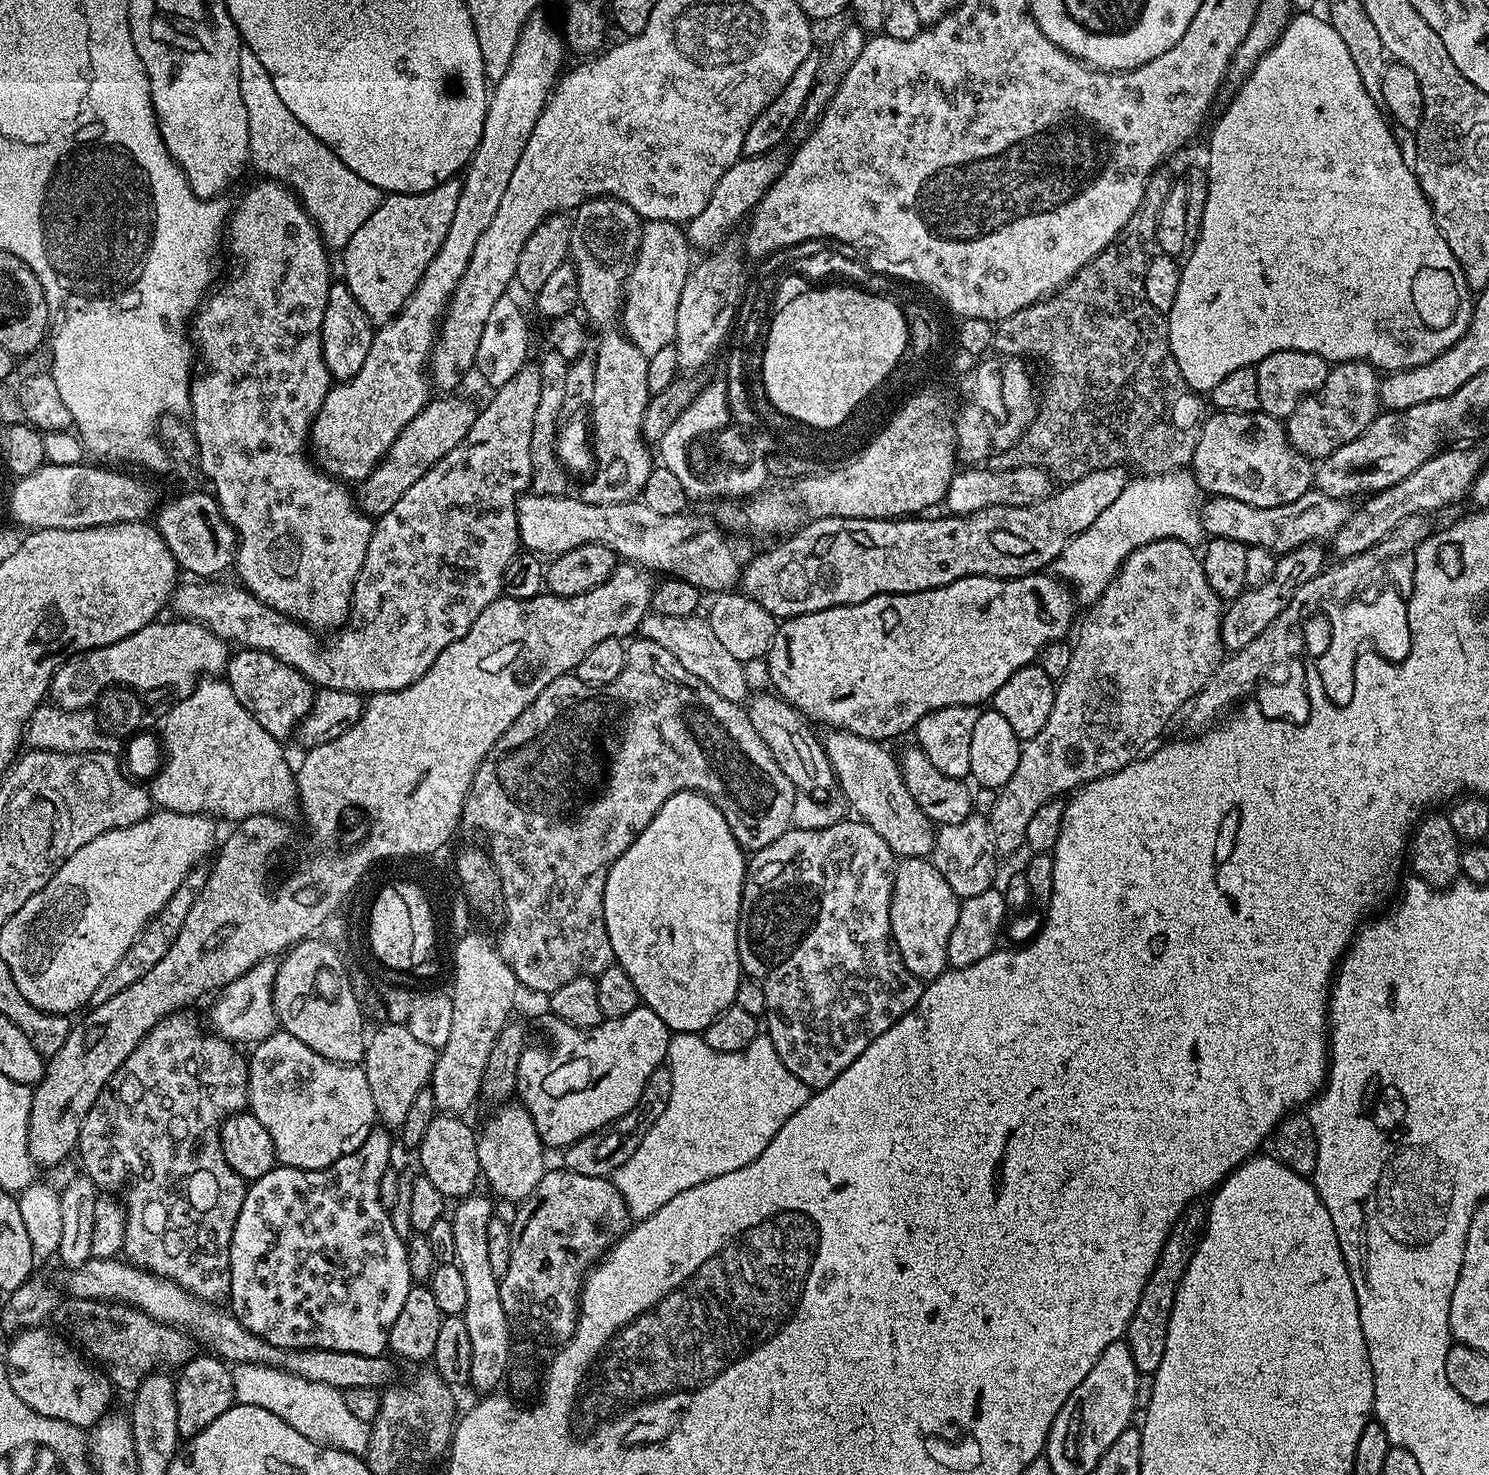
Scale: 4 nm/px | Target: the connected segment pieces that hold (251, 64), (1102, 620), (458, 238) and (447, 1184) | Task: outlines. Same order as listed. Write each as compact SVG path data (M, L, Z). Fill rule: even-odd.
M241 47L238 58L238 90L242 90L242 102L246 105L251 167L256 167L261 177L278 180L291 188L316 223L325 245L332 250L343 250L350 238L354 238L358 226L380 208L385 193L378 186L370 186L366 178L358 178L330 146L314 138L314 134L286 110L286 102L278 98L278 90L274 90L266 66L258 62L258 54L246 47Z
M1155 540L1134 550L1105 592L1085 611L1088 613L1084 621L1083 616L1079 621L1072 644L1070 670L1056 684L1050 718L1046 718L1046 726L1034 738L1023 741L1018 767L1010 782L999 789L994 810L986 817L996 839L997 853L1016 852L1025 847L1026 826L1038 806L1139 760L1145 749L1161 739L1159 736L1172 715L1204 689L1220 665L1222 601L1210 582L1206 582L1201 557L1192 551L1193 547L1181 540Z
M534 14L528 20L506 74L491 89L486 122L482 126L482 138L466 165L458 194L458 207L454 210L454 222L450 222L450 230L446 230L446 238L442 238L438 254L434 254L430 266L426 266L414 294L410 294L399 314L375 329L370 351L366 353L366 362L362 362L362 370L358 370L358 374L348 380L333 383L318 414L312 419L310 452L320 471L328 473L329 476L335 476L345 482L365 480L380 465L380 459L388 453L390 446L394 446L398 434L402 434L408 423L428 405L432 346L436 342L443 314L448 308L448 300L454 294L462 274L466 274L466 266L470 266L470 254L474 254L478 238L482 238L486 226L490 226L494 214L498 214L498 205L506 195L506 186L510 186L514 166L518 166L518 158L522 158L522 150L526 150L526 142L530 142L534 122L538 122L542 110L548 105L548 97L552 95L553 88L562 76L560 67L564 64L564 52L566 53L563 35L557 29L555 32L554 29L548 28L547 18L540 15Z
M438 1114L430 1122L426 1134L422 1136L422 1142L418 1149L420 1155L419 1171L434 1187L438 1189L449 1201L459 1202L466 1196L473 1195L477 1191L476 1183L482 1180L480 1163L478 1162L478 1136L467 1124L467 1119L456 1114Z

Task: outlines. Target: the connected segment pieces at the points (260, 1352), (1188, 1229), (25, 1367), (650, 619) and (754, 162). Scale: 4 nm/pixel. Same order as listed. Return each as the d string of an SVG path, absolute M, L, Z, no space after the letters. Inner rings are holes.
M120 1258L87 1260L69 1276L72 1276L68 1280L68 1288L72 1291L69 1293L75 1299L128 1304L160 1324L187 1330L197 1341L200 1339L208 1347L205 1349L209 1353L219 1356L232 1366L261 1364L271 1368L283 1368L285 1372L296 1374L298 1378L306 1378L310 1382L326 1382L326 1386L334 1386L341 1390L354 1386L383 1390L393 1383L393 1361L387 1355L367 1356L321 1348L279 1348L246 1330L246 1326L242 1326L242 1322L238 1322L238 1318L232 1315L231 1311L218 1306L206 1306L203 1300L192 1296L172 1280L155 1276L153 1272L137 1268L135 1264L129 1264Z
M1193 1202L1180 1215L1172 1232L1162 1246L1162 1254L1142 1290L1142 1298L1138 1298L1138 1310L1134 1310L1134 1318L1130 1318L1126 1333L1126 1342L1130 1346L1130 1355L1134 1358L1134 1366L1141 1373L1153 1373L1162 1366L1162 1353L1166 1350L1166 1330L1170 1322L1170 1310L1174 1306L1174 1298L1178 1286L1182 1282L1182 1274L1186 1274L1186 1266L1190 1266L1190 1258L1194 1258L1194 1250L1200 1243L1202 1229L1206 1219L1206 1208L1203 1203Z
M41 1326L17 1332L11 1337L12 1345L6 1357L10 1386L14 1386L14 1394L18 1394L18 1398L22 1398L30 1410L46 1418L58 1418L61 1424L91 1429L113 1407L114 1385L99 1367L89 1363L63 1335L55 1336L48 1330Z
M652 612L642 618L638 629L639 635L650 642L658 642L658 646L666 646L690 674L702 678L710 690L718 690L722 698L730 702L743 705L749 699L748 676L744 673L745 665L734 654L730 654L722 647L722 642L710 630L707 619L703 615L697 614L686 618L674 618L664 616L660 612ZM745 699L745 700L744 700Z
M778 147L757 156L741 155L740 159L734 162L734 166L730 166L730 170L726 170L726 174L722 174L722 178L718 178L718 186L714 186L714 190L710 194L710 202L706 202L706 210L702 210L702 214L687 221L686 235L688 243L692 245L693 249L715 249L717 247L716 239L728 227L738 223L740 219L741 223L751 213L759 200L766 194L766 190L770 190L772 183L784 171L784 165L790 159L789 153L787 151L784 153L784 151L783 147Z

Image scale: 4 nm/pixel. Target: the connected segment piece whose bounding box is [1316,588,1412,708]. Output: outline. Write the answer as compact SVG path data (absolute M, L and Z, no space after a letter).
M1388 588L1375 600L1358 602L1332 602L1328 608L1330 636L1318 658L1316 675L1322 682L1323 694L1334 706L1348 706L1354 698L1358 652L1364 644L1370 644L1387 663L1400 663L1409 657L1412 635L1410 634L1408 603L1398 591Z

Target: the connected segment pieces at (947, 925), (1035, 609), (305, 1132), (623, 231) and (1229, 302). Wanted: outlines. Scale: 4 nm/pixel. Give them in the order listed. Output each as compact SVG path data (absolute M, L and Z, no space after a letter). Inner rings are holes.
M906 856L897 863L890 902L892 941L906 970L921 982L937 980L949 967L946 946L950 946L950 933L954 931L954 922L958 922L960 902L961 897L950 890L950 882L938 874L931 859Z
M1048 574L1019 576L1016 580L999 580L993 576L967 576L934 590L922 590L914 594L882 594L870 598L866 602L858 602L850 606L834 606L810 614L790 616L777 623L774 642L768 647L766 657L768 680L773 684L771 687L774 689L775 695L781 696L786 703L793 704L809 721L815 722L817 725L819 725L818 723L825 724L823 727L828 730L858 734L867 740L889 742L888 740L902 735L903 732L911 733L915 729L916 723L934 710L959 704L980 706L983 705L983 700L984 703L991 701L998 686L1002 686L1002 682L1006 682L1006 678L1010 678L1010 674L1014 674L1025 668L1027 664L1033 663L1048 644L1054 643L1055 640L1065 639L1069 635L1067 632L1073 631L1074 621L1077 619L1076 608L1078 609L1077 601L1073 595L1071 598L1067 592L1070 593L1067 583Z
M283 1030L253 1048L247 1057L248 1108L266 1126L283 1167L328 1168L338 1158L354 1154L377 1127L374 1094L370 1094L363 1067L330 1062Z
M598 196L595 200L585 200L579 208L575 209L574 216L576 216L576 221L573 219L570 224L568 251L570 262L576 267L578 274L579 307L582 312L584 308L583 315L589 321L592 319L594 323L608 328L615 320L617 323L622 312L628 275L632 273L632 264L636 260L636 251L640 245L642 221L640 215L630 205L621 200L615 200L613 196Z
M1311 12L1293 15L1274 47L1260 57L1249 76L1243 77L1241 84L1244 85L1237 90L1236 97L1229 102L1228 109L1221 114L1208 136L1206 210L1202 210L1200 233L1191 241L1188 261L1183 261L1174 306L1166 314L1174 362L1178 362L1182 378L1186 378L1197 394L1211 393L1212 388L1226 378L1226 374L1251 368L1262 358L1282 350L1318 354L1332 364L1364 360L1384 374L1401 372L1438 358L1438 354L1454 346L1454 342L1466 334L1472 321L1473 289L1468 287L1462 266L1438 230L1430 202L1416 181L1413 165L1404 161L1396 145L1393 125L1386 119L1378 101L1366 94L1366 86L1362 86L1362 78L1358 78L1358 69L1350 59L1350 50L1346 50L1346 42L1342 42L1338 30L1334 30L1323 15L1318 15Z

